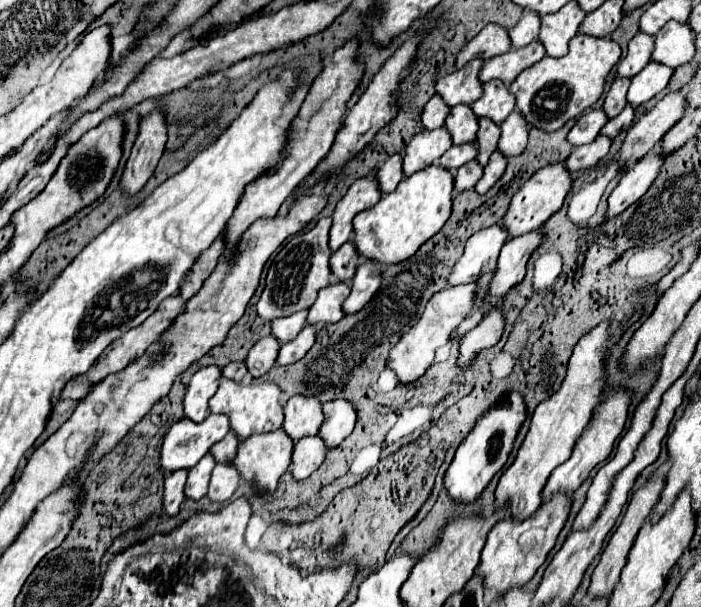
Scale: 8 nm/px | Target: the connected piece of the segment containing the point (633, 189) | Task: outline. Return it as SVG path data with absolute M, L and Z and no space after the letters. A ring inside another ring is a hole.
M656 145L646 159L630 165L630 169L622 175L618 187L608 197L608 211L604 221L616 217L618 211L624 211L632 203L636 203L648 191L648 187L660 173L662 165L664 165L664 157L660 155L660 145Z

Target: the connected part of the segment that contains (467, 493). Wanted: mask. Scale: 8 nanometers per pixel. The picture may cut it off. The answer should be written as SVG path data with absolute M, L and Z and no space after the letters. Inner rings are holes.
M518 391L508 393L496 407L488 409L472 427L472 431L466 435L466 439L456 449L454 461L450 463L444 485L448 489L448 495L456 501L474 501L484 487L490 483L490 479L500 471L500 467L506 463L514 439L526 421L526 403L524 397Z

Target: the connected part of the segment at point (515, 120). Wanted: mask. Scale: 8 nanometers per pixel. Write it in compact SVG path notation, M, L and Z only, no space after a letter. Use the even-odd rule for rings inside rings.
M510 113L508 119L500 125L502 135L498 141L498 151L504 157L514 157L520 155L522 149L526 149L526 141L528 141L528 125L522 121L522 117L518 117L518 113Z

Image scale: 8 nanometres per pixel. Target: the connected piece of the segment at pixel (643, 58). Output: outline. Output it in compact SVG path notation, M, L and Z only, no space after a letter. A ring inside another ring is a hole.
M638 33L630 45L628 45L628 55L618 63L616 77L628 77L632 79L642 67L650 63L650 41L652 37L646 37L646 33Z

